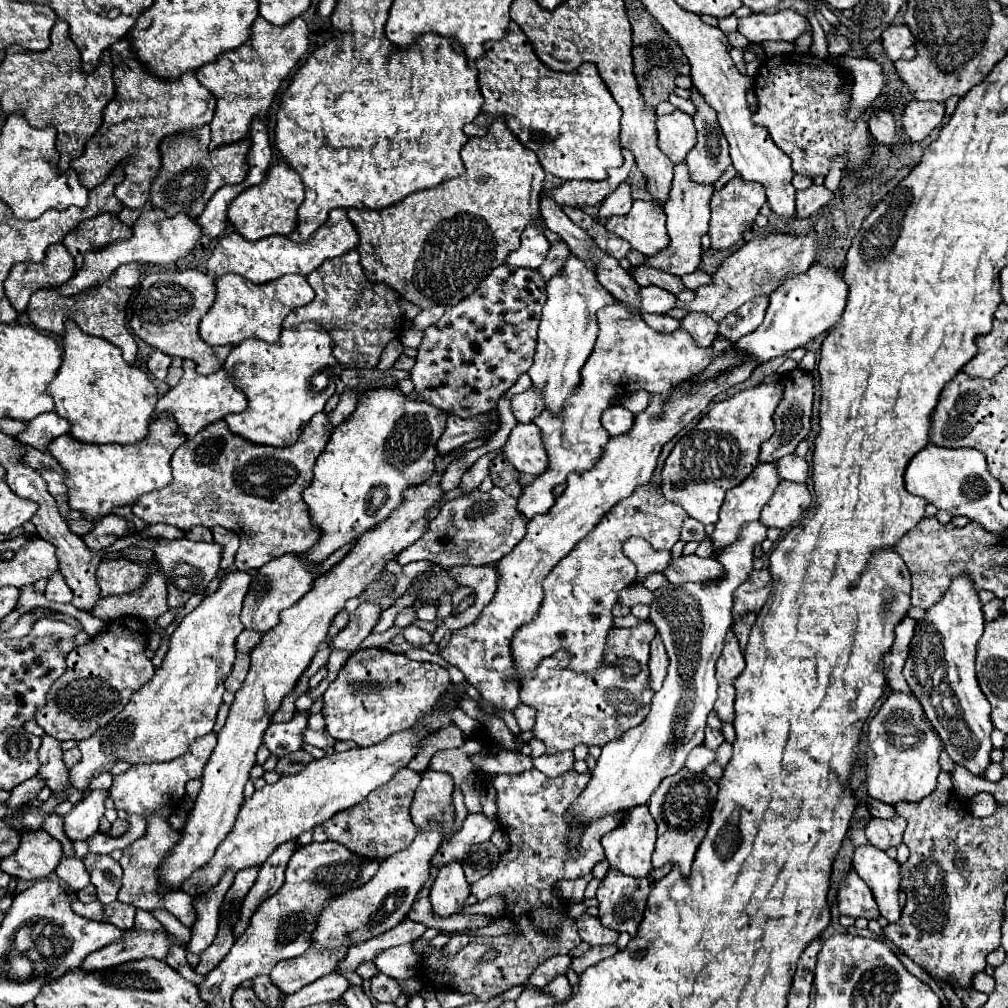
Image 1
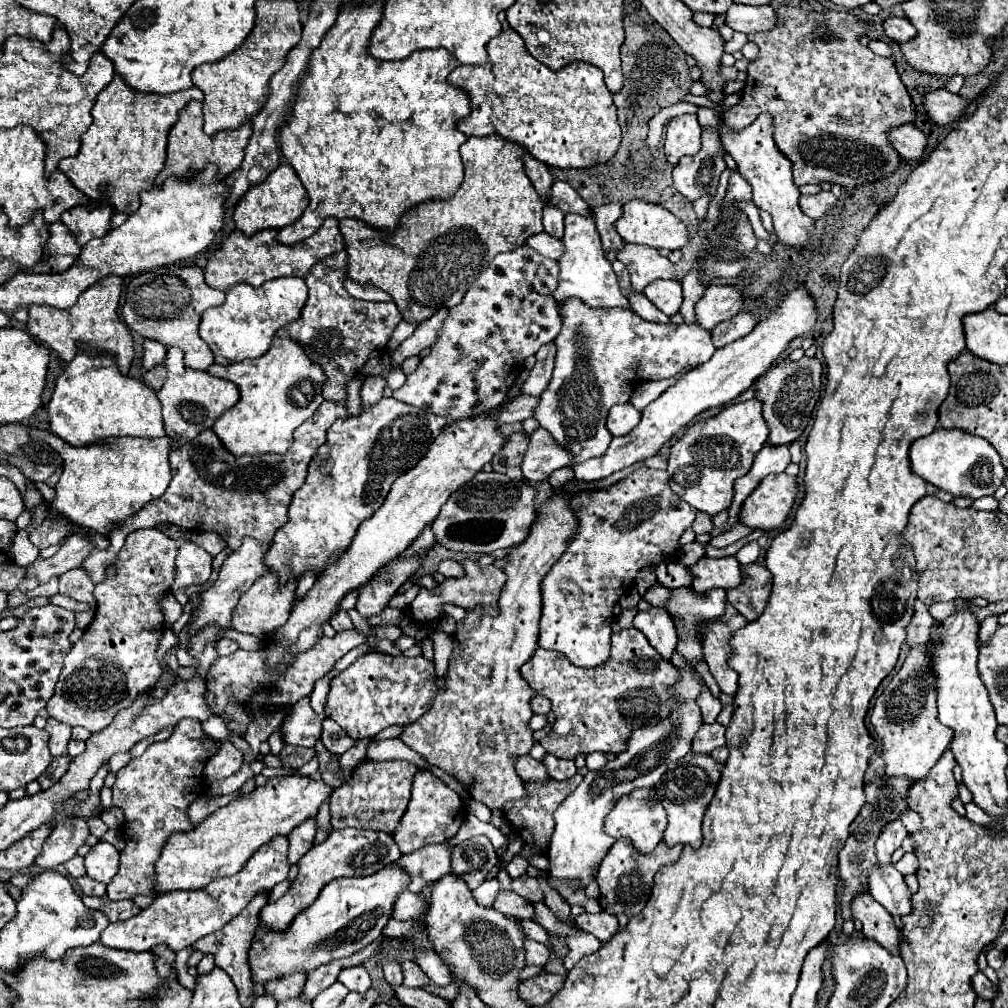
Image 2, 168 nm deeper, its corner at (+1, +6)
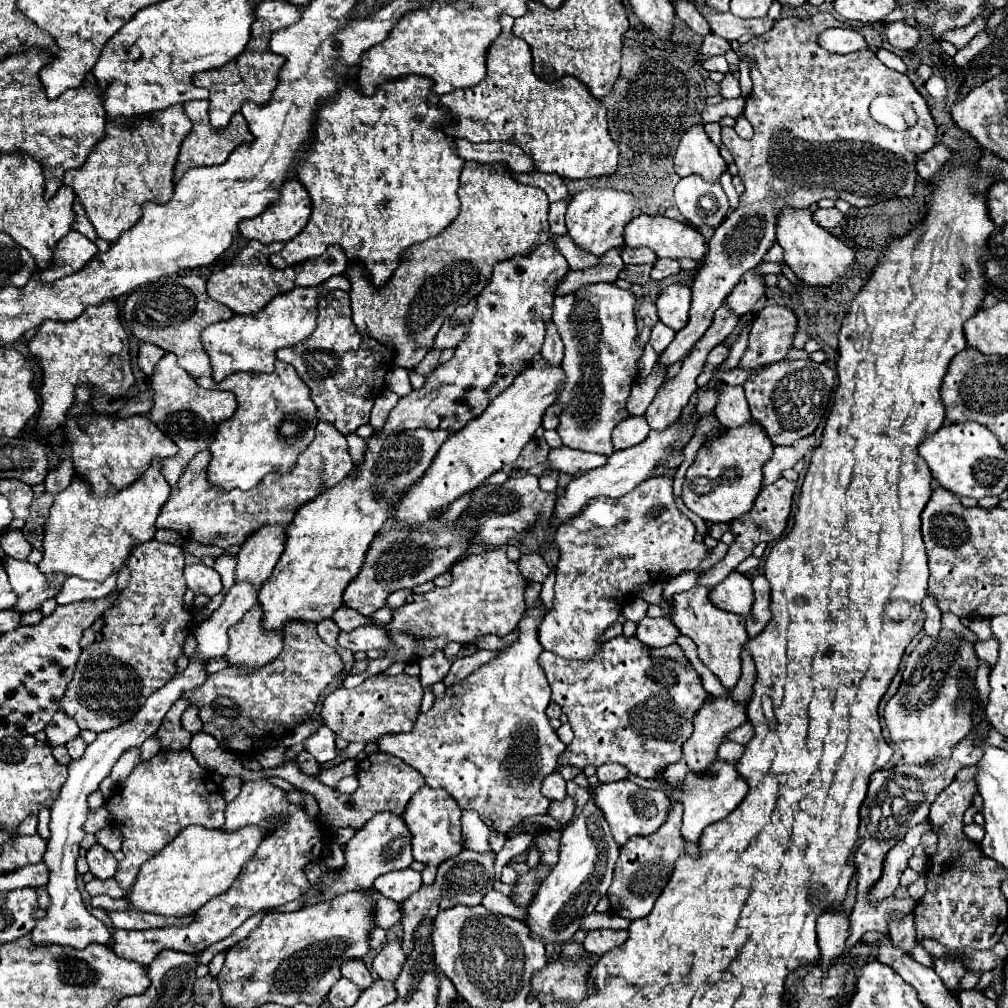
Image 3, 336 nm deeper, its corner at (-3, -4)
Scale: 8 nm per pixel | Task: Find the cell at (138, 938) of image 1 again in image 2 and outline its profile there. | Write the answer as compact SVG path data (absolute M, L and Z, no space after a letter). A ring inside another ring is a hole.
M275 836L275 840L263 844L263 848L259 848L247 860L241 872L229 878L217 878L211 884L207 884L207 888L201 890L177 890L157 896L153 904L141 910L137 916L123 922L111 922L103 930L99 942L109 948L133 950L133 952L145 952L157 944L167 944L171 950L179 952L191 946L195 940L223 928L251 902L253 896L257 896L259 892L269 892L275 884L287 880L291 868L291 864L287 862L287 848L289 848L289 838Z

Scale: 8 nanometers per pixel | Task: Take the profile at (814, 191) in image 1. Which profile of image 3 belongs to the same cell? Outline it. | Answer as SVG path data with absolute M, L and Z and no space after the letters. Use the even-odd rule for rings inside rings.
M817 208L817 210L813 212L813 220L815 220L815 224L819 224L819 226L825 228L825 230L837 226L837 224L841 222L841 218L843 218L843 214L841 214L837 208L829 208L829 210L825 210L825 208Z

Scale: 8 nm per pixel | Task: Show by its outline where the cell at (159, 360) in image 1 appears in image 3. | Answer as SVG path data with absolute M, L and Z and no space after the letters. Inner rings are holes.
M141 344L137 364L139 364L139 368L141 368L147 376L151 376L151 374L155 372L157 362L163 358L163 354L165 354L165 352L163 352L159 346L155 346L155 344Z

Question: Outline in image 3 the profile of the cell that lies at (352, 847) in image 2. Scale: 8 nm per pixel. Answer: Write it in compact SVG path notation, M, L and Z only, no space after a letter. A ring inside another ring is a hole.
M375 814L361 830L355 832L355 836L345 844L345 866L339 870L327 870L319 884L317 890L325 900L331 900L347 890L355 888L371 888L375 878L393 870L405 870L413 862L411 856L411 834L403 822L403 818L393 818L393 814Z

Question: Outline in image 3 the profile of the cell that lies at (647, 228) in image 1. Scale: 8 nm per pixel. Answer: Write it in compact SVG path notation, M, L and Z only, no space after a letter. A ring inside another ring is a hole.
M639 214L635 216L627 226L625 226L625 246L629 248L639 248L639 246L647 246L651 248L659 258L691 258L701 262L707 246L705 246L705 238L703 234L687 224L681 224L677 220L665 218L665 216L647 216L647 214Z

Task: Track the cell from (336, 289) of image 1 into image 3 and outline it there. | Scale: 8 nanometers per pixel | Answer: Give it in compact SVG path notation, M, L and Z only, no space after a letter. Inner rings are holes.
M333 290L319 298L315 332L295 346L281 348L277 358L289 362L303 382L307 382L313 402L317 404L317 418L331 422L339 432L349 434L369 422L369 412L377 394L383 390L383 380L391 368L393 354L391 346L381 344L371 336L363 336L355 328L351 320L349 294Z

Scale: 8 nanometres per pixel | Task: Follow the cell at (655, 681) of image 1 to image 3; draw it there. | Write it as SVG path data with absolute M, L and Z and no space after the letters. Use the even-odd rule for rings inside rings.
M643 618L637 624L635 636L649 648L663 648L675 644L679 634L679 628L667 618Z

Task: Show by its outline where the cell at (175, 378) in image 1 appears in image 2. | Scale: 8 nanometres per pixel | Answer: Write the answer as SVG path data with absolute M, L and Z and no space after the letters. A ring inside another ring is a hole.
M159 364L155 370L149 370L149 372L145 372L145 376L141 378L141 382L145 382L149 388L153 388L153 390L159 390L161 386L163 386L163 382L165 382L165 366L163 364Z

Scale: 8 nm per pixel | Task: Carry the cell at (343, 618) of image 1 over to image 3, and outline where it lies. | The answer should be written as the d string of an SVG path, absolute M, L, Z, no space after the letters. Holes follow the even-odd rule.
M361 626L361 628L355 628L351 632L339 632L337 642L341 648L349 648L351 652L359 652L359 650L367 652L371 648L395 646L391 642L391 638L387 636L387 632L377 628L377 626Z

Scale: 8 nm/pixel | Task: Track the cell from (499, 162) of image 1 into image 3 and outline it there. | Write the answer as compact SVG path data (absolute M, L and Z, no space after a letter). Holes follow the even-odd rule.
M465 162L459 200L459 216L437 236L407 248L399 268L385 286L373 286L361 264L353 264L347 270L357 330L383 344L391 342L395 346L395 364L407 370L423 360L443 320L483 290L497 262L515 254L531 254L549 240L547 194L539 188L519 184L505 164Z

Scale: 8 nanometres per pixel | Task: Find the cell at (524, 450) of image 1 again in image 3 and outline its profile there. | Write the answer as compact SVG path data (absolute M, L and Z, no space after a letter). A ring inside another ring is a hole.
M567 446L561 448L553 448L547 456L547 460L543 464L537 464L529 470L529 474L533 476L543 476L547 470L555 470L559 474L579 474L579 472L587 472L593 470L597 466L603 466L607 462L607 458L599 456L599 454L585 454L581 450L573 450Z

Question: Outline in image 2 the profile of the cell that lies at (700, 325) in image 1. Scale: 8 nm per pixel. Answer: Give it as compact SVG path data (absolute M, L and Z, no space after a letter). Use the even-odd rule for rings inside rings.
M709 286L703 298L695 304L697 322L705 330L713 330L719 322L733 318L743 306L743 296L737 286Z

